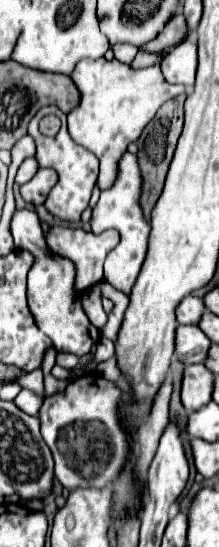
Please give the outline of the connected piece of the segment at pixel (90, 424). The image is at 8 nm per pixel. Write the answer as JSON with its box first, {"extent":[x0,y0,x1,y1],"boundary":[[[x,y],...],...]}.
{"extent":[39,372,131,488],"boundary":[[[97,372],[75,378],[65,392],[45,398],[39,410],[41,436],[53,452],[55,476],[65,488],[103,488],[123,470],[131,454],[131,442],[119,424],[121,402],[121,390]]]}

